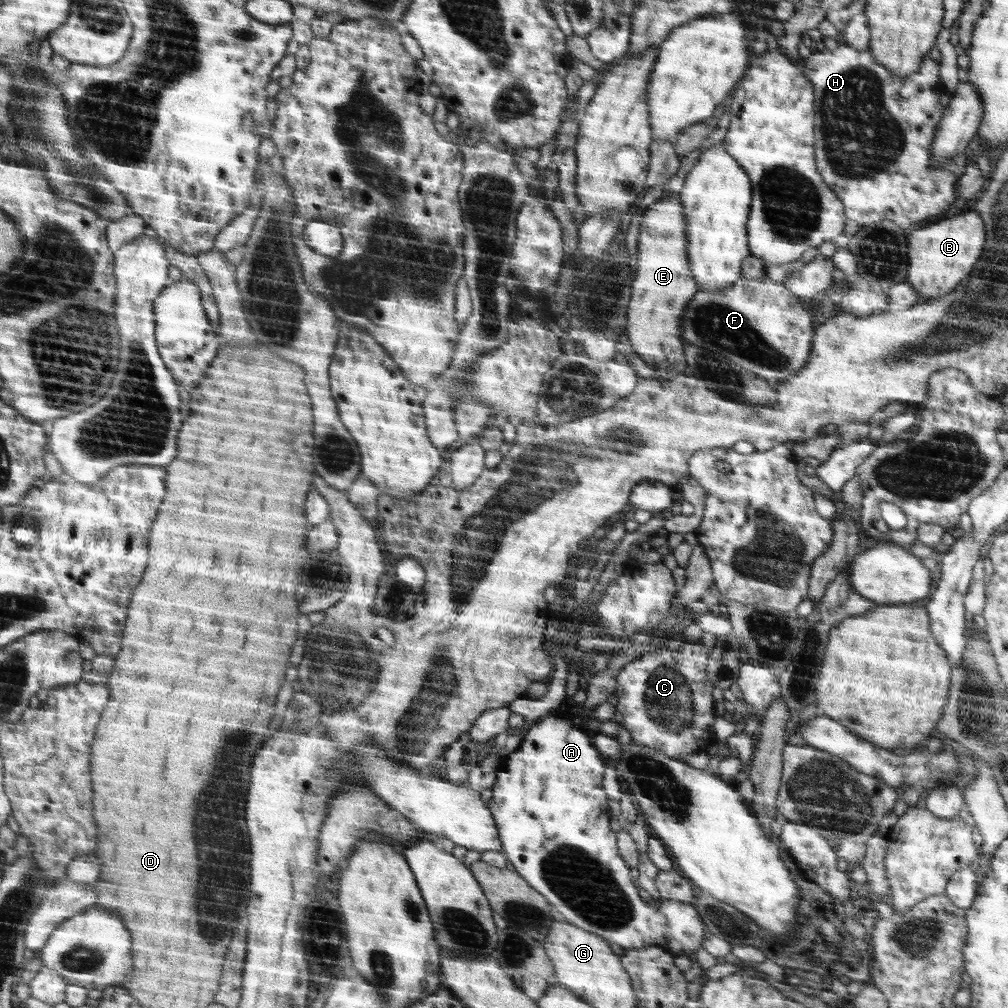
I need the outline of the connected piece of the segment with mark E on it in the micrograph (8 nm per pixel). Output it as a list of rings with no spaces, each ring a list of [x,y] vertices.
[[[663,195],[657,201],[647,206],[642,221],[640,221],[640,236],[638,236],[637,271],[632,280],[631,297],[627,308],[625,332],[629,338],[633,354],[642,361],[652,365],[656,372],[652,379],[665,380],[684,373],[687,368],[687,356],[682,350],[682,332],[680,332],[680,317],[684,307],[697,293],[696,279],[688,265],[688,225],[682,209],[680,195]]]

